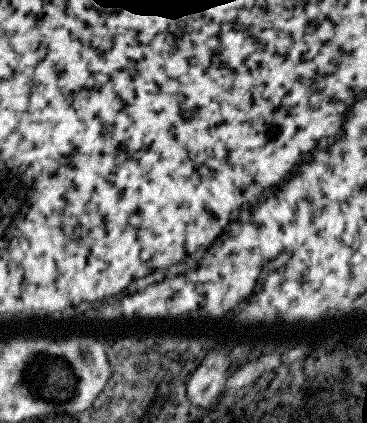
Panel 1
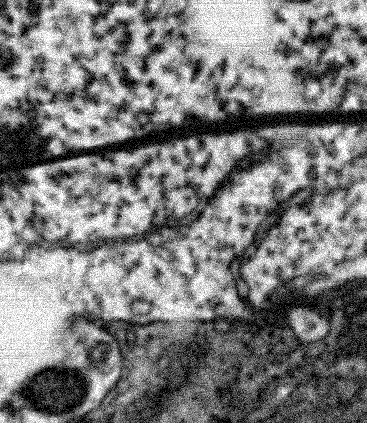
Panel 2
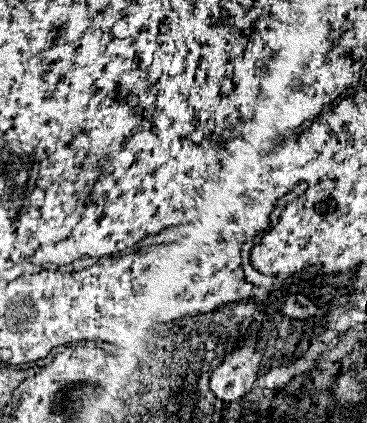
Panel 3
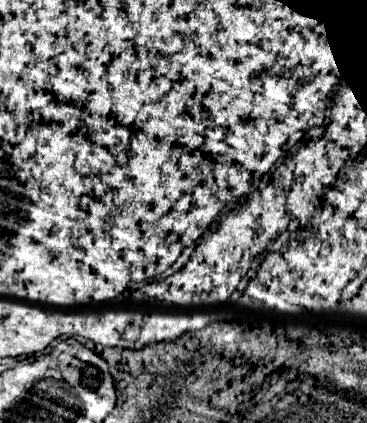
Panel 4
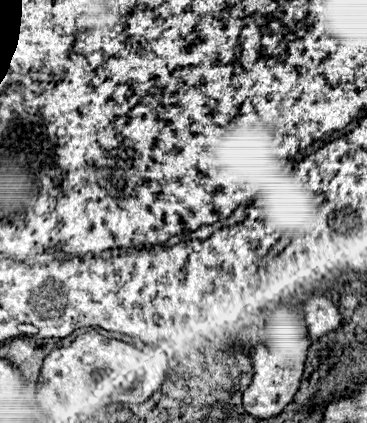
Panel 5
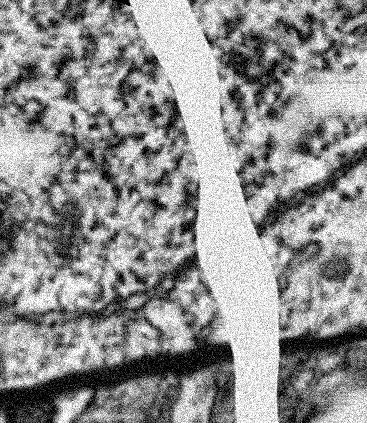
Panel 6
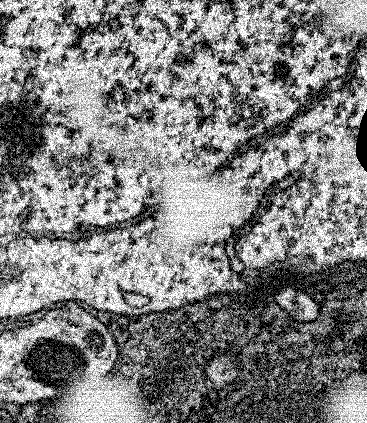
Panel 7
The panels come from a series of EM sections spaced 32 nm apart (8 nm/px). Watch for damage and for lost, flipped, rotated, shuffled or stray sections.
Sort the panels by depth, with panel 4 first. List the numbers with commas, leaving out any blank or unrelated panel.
4, 2, 7, 1, 3, 6, 5

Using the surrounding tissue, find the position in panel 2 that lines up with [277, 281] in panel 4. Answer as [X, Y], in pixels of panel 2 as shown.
[300, 233]

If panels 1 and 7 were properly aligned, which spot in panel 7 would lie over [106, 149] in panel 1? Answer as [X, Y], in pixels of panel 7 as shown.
[106, 89]

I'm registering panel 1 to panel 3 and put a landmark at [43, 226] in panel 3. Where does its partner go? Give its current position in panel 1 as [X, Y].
[33, 263]

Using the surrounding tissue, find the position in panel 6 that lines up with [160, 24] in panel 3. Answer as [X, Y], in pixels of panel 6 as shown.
[122, 83]

